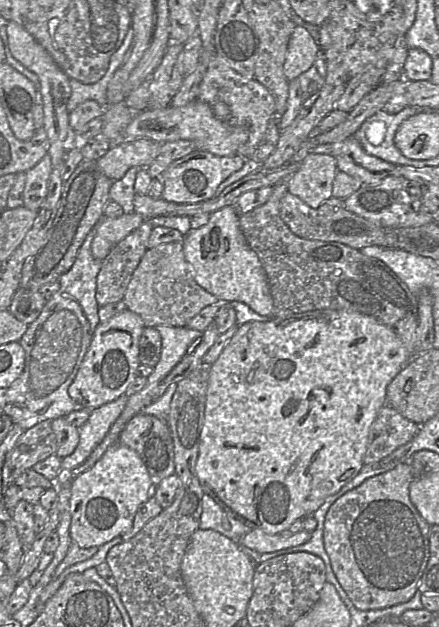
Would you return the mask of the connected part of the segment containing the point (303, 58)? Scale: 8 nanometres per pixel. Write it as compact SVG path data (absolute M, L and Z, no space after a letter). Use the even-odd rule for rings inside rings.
M297 25L289 39L284 74L288 81L307 71L320 54L317 40L303 26Z

